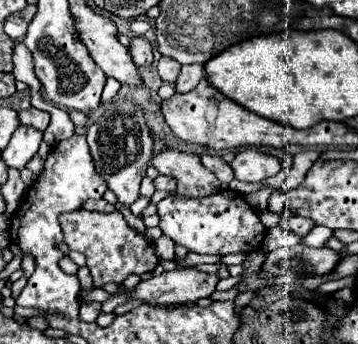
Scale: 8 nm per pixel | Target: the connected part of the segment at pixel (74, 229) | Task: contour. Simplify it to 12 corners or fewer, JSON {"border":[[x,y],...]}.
{"border":[[121,213],[59,217],[93,287],[151,273],[155,243]]}

